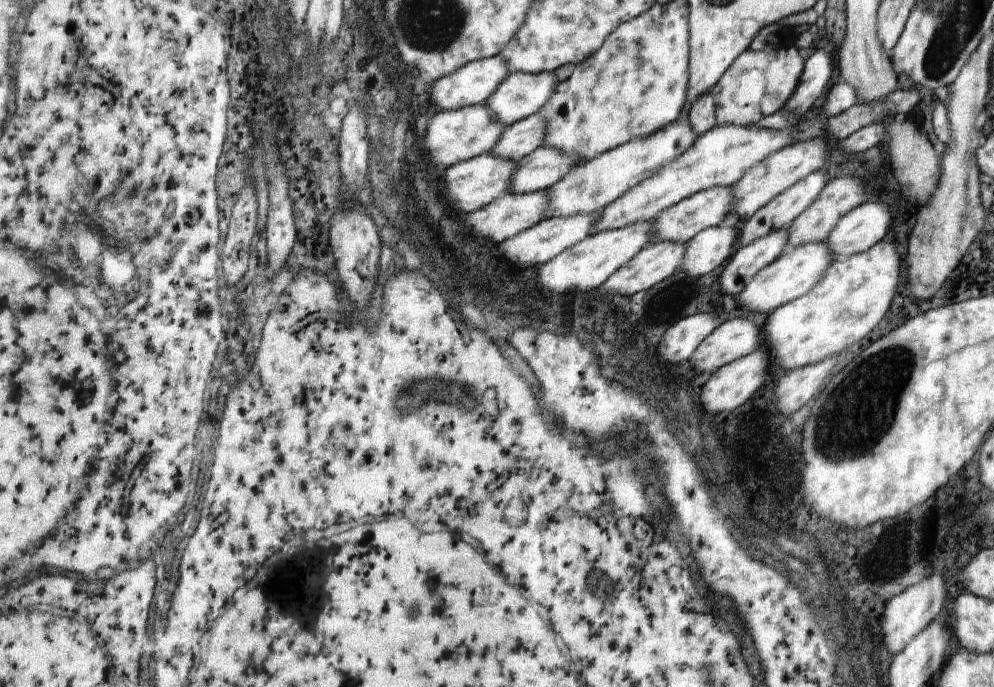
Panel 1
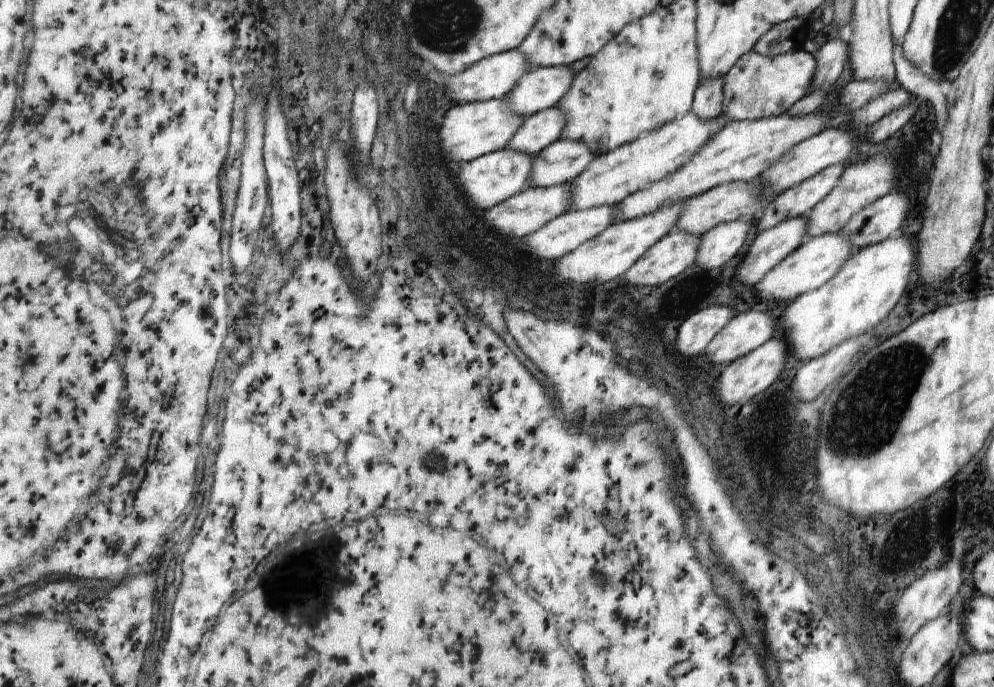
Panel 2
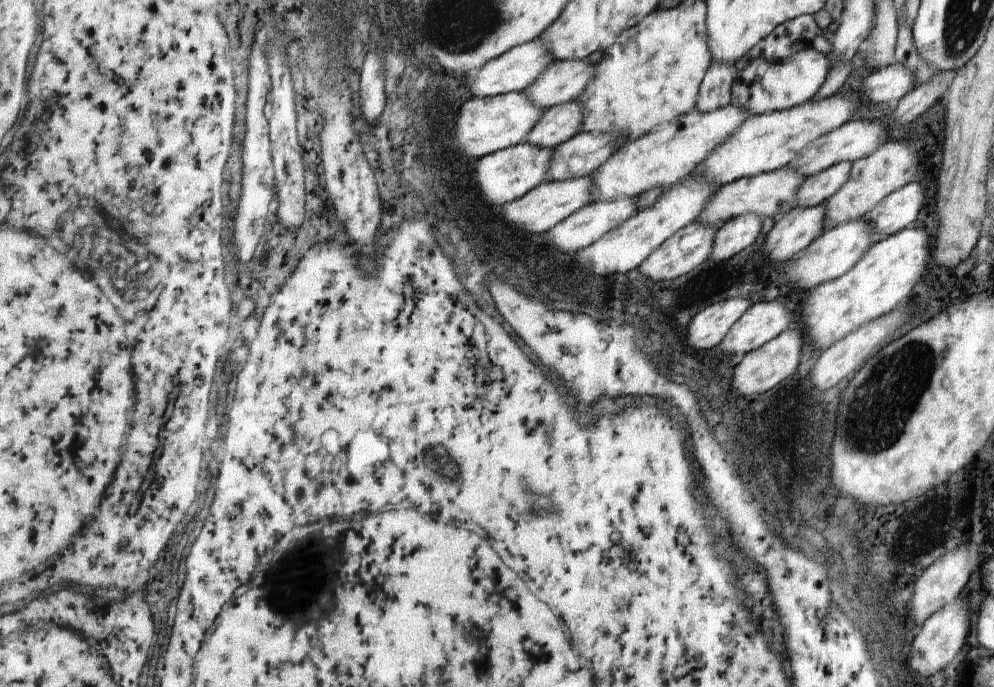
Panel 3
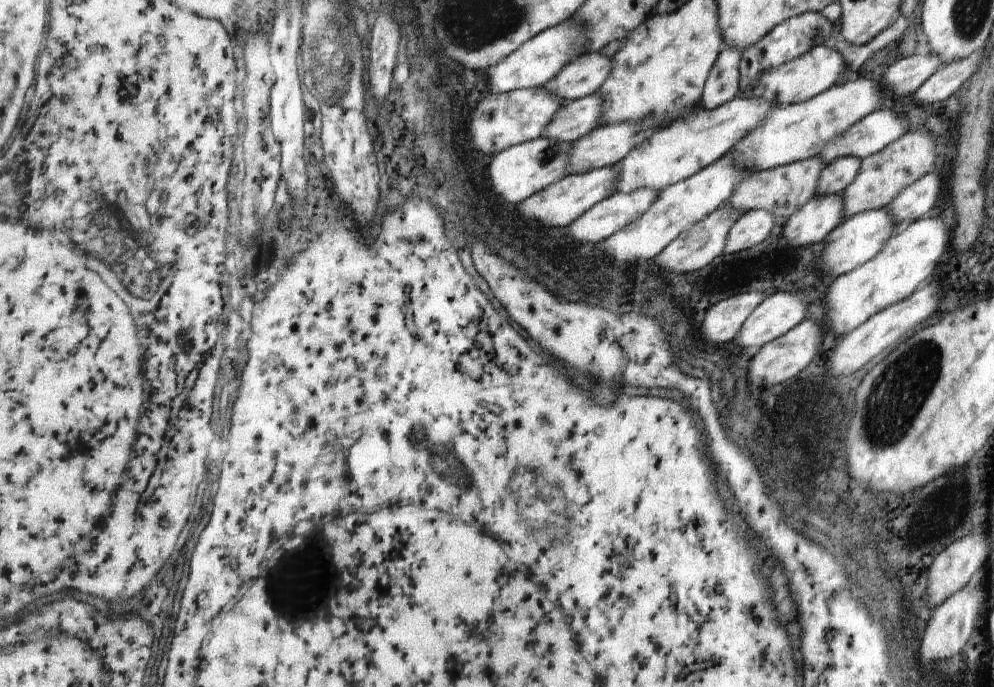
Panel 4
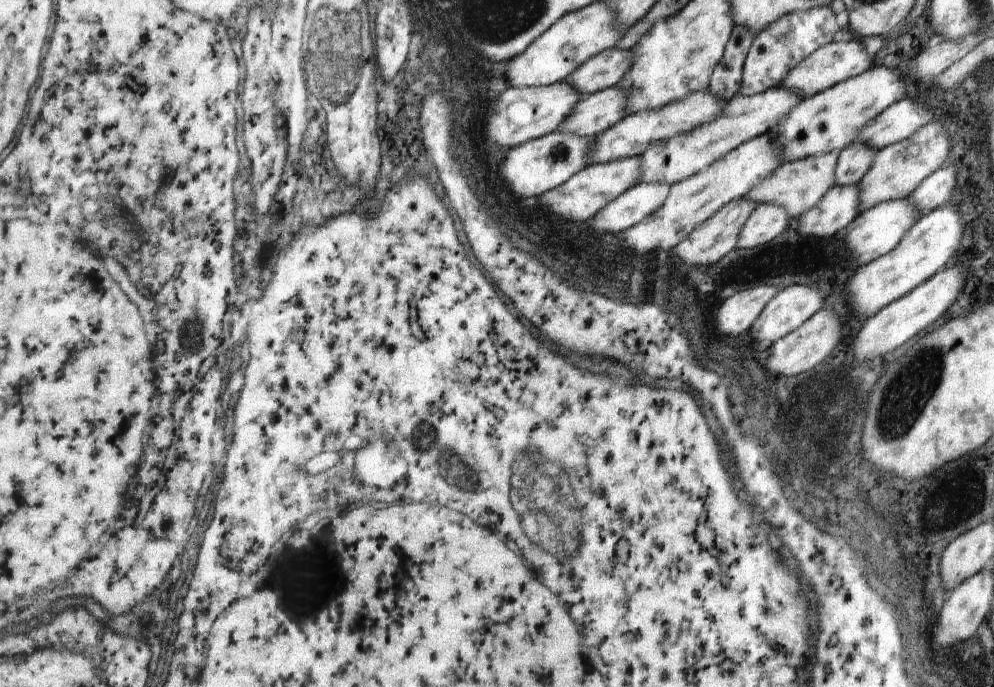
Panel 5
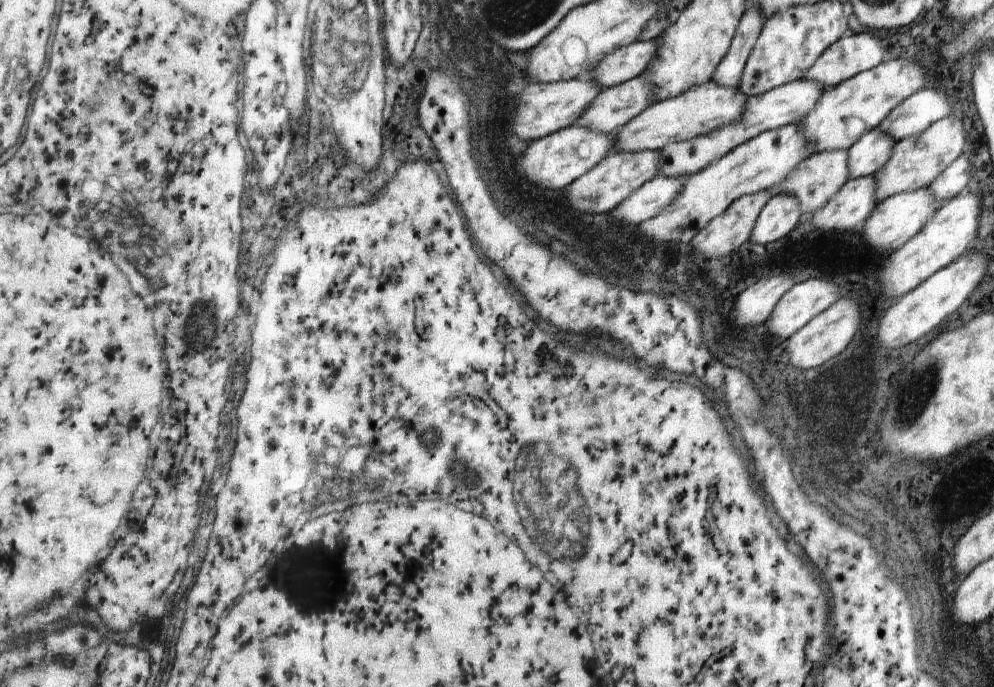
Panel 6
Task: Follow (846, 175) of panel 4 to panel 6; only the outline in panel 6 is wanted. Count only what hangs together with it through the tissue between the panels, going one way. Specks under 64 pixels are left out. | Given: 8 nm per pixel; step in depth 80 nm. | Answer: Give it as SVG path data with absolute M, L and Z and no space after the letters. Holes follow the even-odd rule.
M877 128L866 132L847 150L848 178L873 175L888 160L895 142Z

